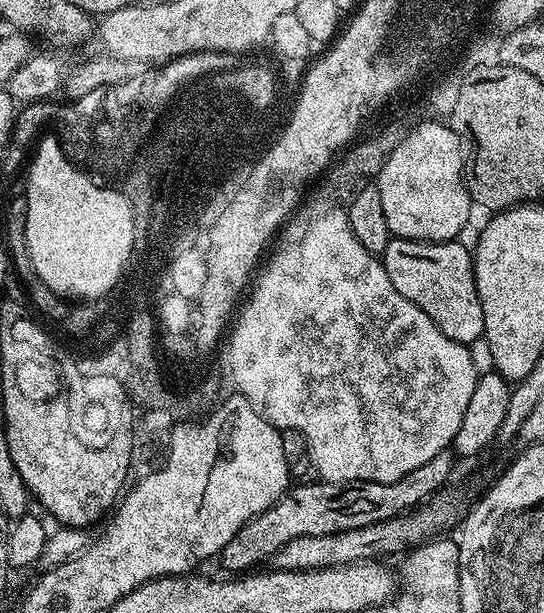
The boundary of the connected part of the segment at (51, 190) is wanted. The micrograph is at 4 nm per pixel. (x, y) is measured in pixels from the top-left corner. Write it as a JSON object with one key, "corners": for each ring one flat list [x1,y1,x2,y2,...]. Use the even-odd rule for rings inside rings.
{"corners":[[42,138,32,152,27,167,29,180,23,190,30,207,27,224,33,260,41,275,58,291,74,296,98,295,117,280,129,250,129,208,117,195,90,186,88,174,77,168,65,156,64,149,49,138]]}

